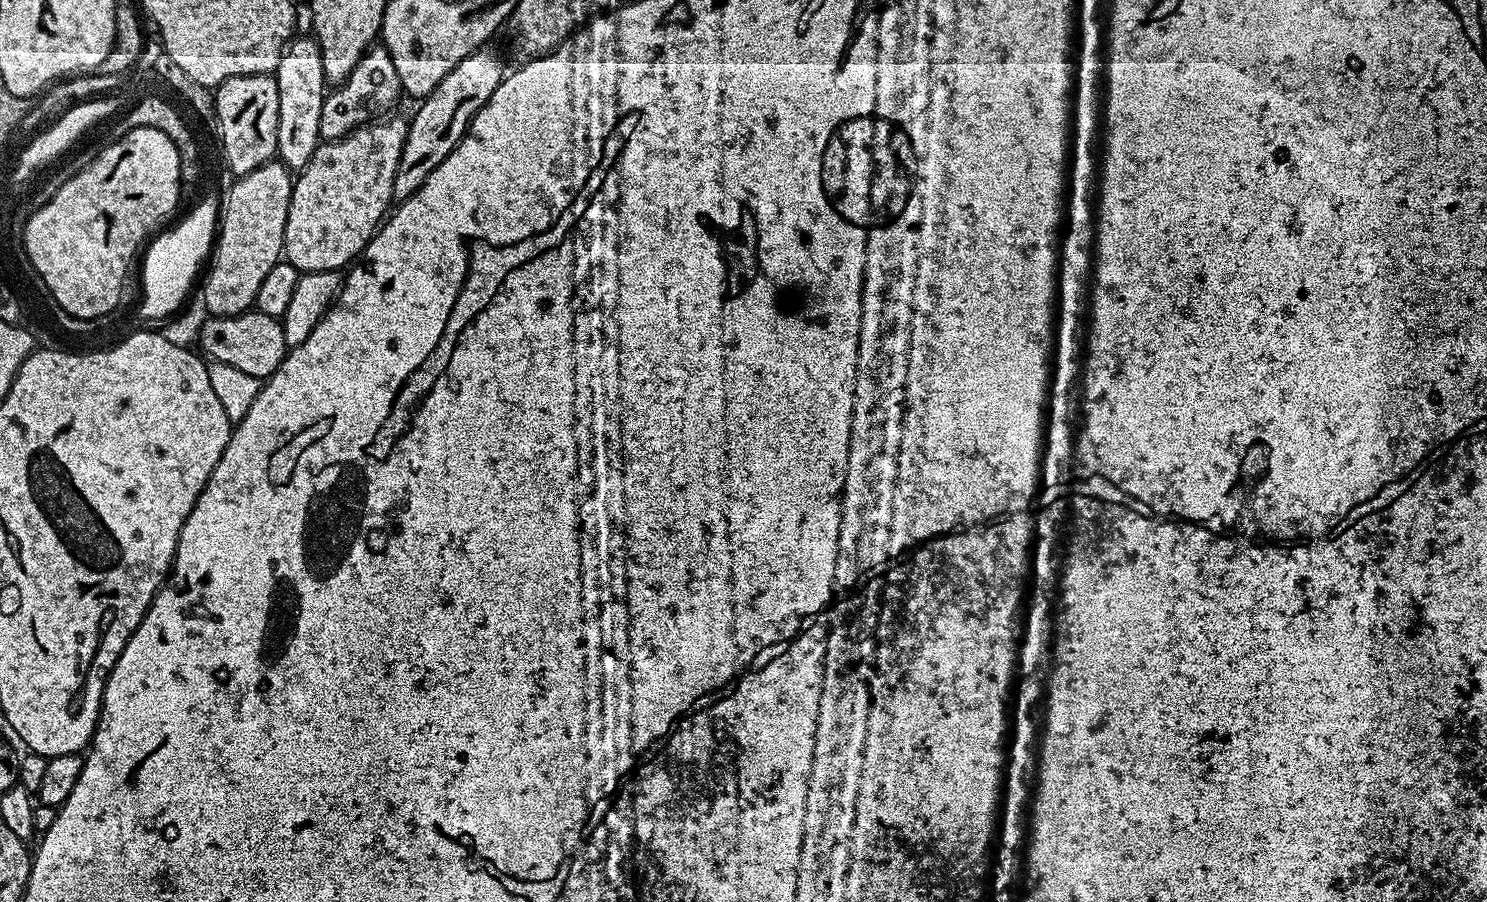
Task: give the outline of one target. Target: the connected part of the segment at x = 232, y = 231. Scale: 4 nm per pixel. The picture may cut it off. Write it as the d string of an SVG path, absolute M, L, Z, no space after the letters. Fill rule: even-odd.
M273 158L267 164L258 166L252 172L233 179L228 193L224 196L224 204L218 208L218 235L214 241L214 251L210 256L212 269L204 280L204 304L213 317L239 316L249 311L256 303L258 286L266 279L266 274L281 263L284 251L284 235L286 234L286 214L290 210L292 197L293 173L279 159Z

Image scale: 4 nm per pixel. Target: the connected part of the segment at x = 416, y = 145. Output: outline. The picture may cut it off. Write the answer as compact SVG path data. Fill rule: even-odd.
M487 47L478 48L462 58L462 62L458 62L458 66L454 66L442 82L438 82L436 89L419 101L420 109L408 120L406 142L402 146L398 174L394 178L392 195L397 201L405 200L420 189L422 182L426 182L426 178L430 178L430 174L469 135L476 112L486 106L490 94L498 90L500 81L506 75L506 67L494 53L488 51Z

